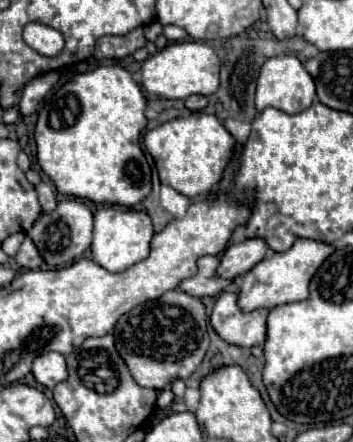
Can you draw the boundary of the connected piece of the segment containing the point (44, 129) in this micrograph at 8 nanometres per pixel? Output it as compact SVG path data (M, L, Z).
M100 66L94 72L78 74L44 100L34 130L36 156L42 172L50 176L56 190L66 196L86 198L96 204L118 204L132 208L142 202L150 190L150 164L140 148L140 134L146 128L146 96L142 88L132 80L130 72L120 66Z

